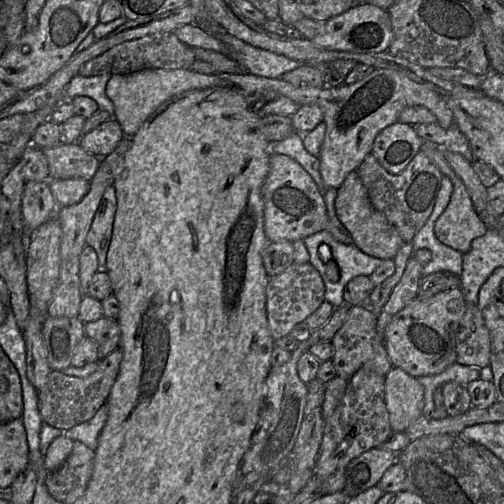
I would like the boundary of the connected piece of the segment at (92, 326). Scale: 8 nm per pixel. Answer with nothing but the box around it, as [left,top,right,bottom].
[84,316,120,359]

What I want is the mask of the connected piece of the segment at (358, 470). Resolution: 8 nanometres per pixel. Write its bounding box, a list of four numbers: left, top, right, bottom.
[343,448,397,497]

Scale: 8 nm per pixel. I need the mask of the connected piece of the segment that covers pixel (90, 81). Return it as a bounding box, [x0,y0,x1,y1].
[63,74,114,118]

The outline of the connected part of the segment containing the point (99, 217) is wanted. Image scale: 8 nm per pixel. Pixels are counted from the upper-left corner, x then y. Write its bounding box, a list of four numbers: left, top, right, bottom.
[86,186,117,270]

